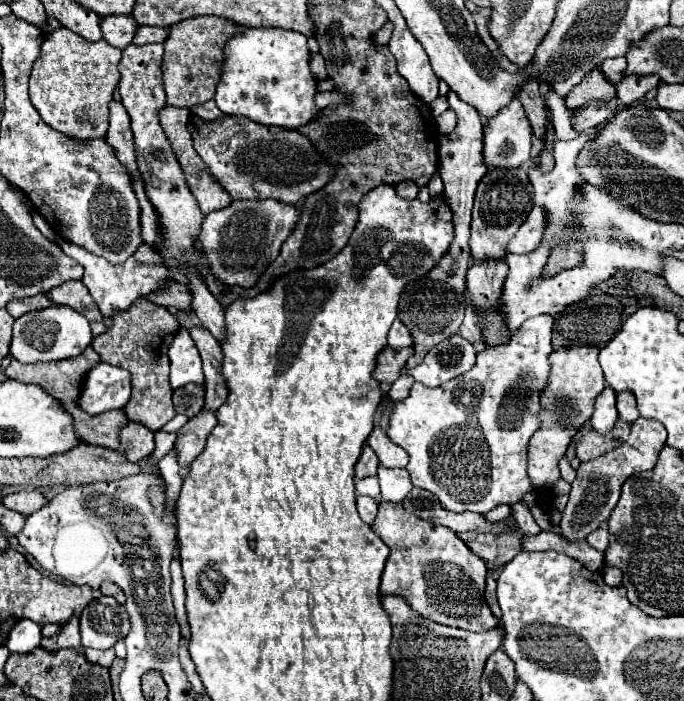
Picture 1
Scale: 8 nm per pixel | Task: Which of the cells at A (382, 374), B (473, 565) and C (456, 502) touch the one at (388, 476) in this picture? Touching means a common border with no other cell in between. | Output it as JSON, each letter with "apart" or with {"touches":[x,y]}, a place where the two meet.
{"A":"apart","B":{"touches":[390,501]},"C":{"touches":[409,477]}}

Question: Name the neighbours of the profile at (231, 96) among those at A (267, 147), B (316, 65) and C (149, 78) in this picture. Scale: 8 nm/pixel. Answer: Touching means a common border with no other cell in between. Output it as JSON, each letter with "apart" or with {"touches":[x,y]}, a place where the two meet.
{"A":{"touches":[260,123]},"B":{"touches":[309,69]},"C":"apart"}

